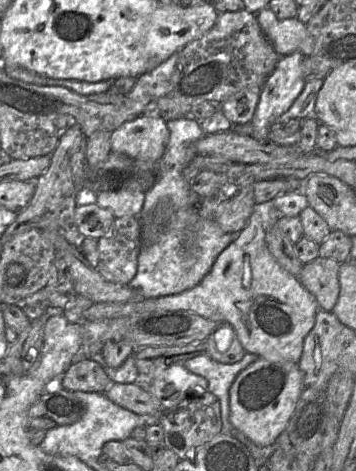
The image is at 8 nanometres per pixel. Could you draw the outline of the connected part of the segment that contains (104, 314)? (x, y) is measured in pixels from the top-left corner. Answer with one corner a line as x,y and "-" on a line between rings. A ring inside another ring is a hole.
272,201
255,204
246,226
218,256
210,272
193,288
138,302
94,303
84,313
83,321
154,311
191,311
219,323
229,323
247,353
271,361
298,363
305,337
315,325
319,305
315,296
296,276
285,270
268,250
263,225
268,221
270,226
276,224
280,216

